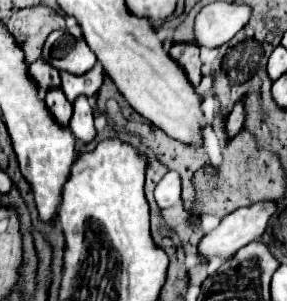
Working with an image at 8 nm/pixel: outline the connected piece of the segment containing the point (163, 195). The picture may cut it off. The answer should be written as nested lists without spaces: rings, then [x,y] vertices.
[[[169,171],[155,187],[155,199],[161,209],[175,205],[181,199],[181,177],[177,171]]]

